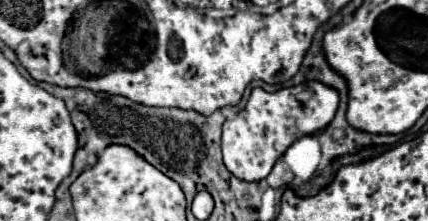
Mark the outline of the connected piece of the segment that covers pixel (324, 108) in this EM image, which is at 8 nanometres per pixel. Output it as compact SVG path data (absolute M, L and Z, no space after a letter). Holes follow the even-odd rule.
M313 81L309 85L283 87L273 93L269 93L261 87L255 87L249 97L247 107L243 111L239 111L235 119L227 119L223 123L221 147L223 147L223 161L225 161L227 169L243 181L265 179L271 173L275 161L287 151L287 147L291 143L295 143L303 135L325 129L325 125L335 116L337 99L339 99L337 89L333 89L321 81ZM305 87L309 87L313 91L313 99L309 99L307 103L297 99L297 95Z

